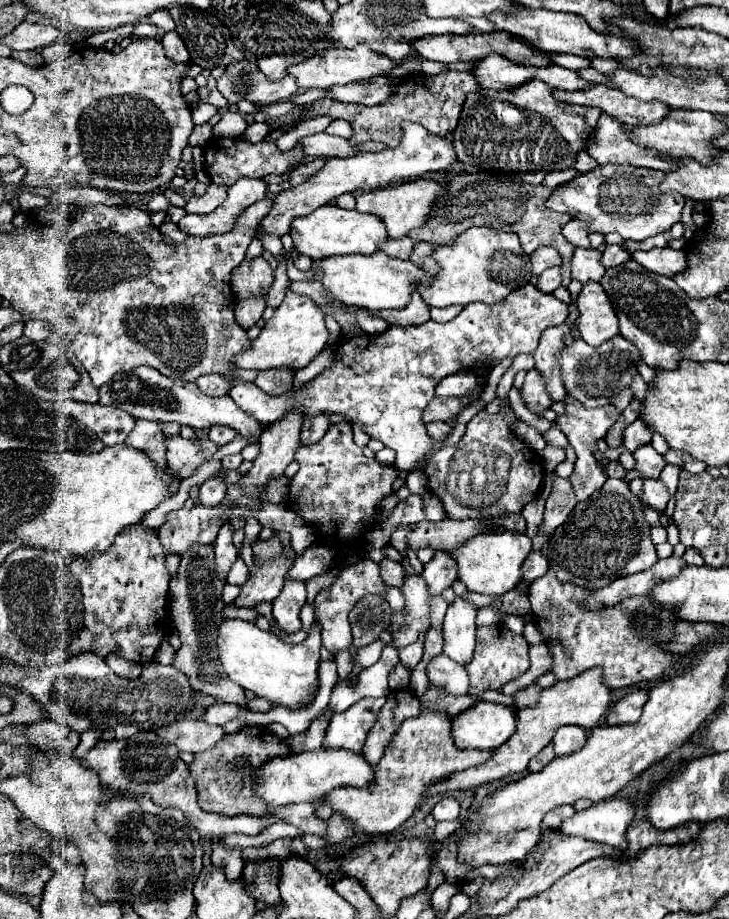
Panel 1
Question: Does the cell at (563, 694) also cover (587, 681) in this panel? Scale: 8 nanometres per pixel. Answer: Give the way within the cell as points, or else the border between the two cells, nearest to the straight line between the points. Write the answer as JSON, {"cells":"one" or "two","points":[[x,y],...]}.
{"cells":"one","points":[[576,692]]}

